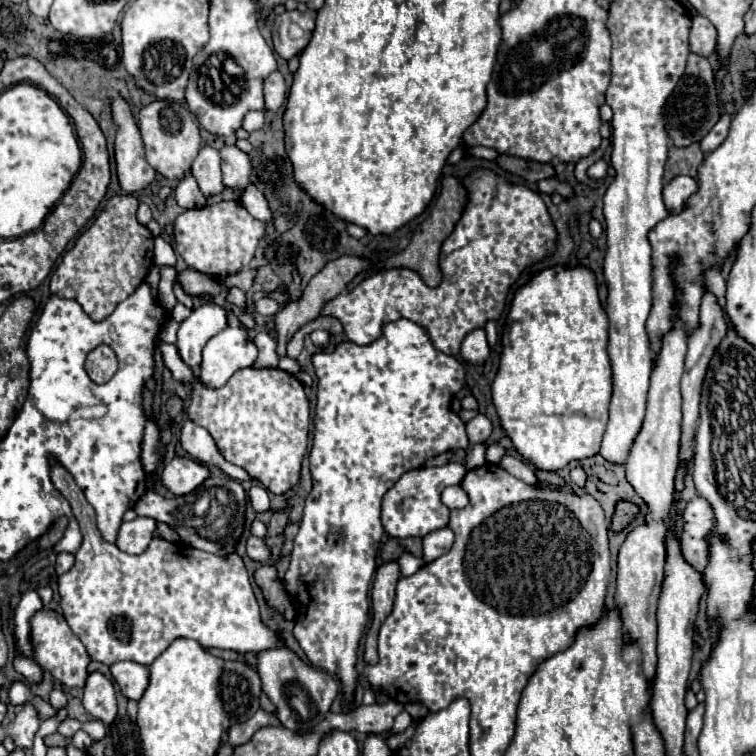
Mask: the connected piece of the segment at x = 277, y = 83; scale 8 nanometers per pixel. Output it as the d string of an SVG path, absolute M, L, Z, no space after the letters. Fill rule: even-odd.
M273 72L265 78L265 108L267 110L277 110L285 102L287 96L287 86L281 76L281 72Z

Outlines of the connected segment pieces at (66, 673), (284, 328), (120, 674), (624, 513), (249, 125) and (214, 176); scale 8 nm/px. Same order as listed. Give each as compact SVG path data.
M43 608L39 612L35 612L35 616L29 620L31 626L31 644L33 644L33 658L35 662L51 672L53 678L57 678L61 684L69 686L69 688L83 688L85 680L89 676L87 672L87 664L91 662L85 646L81 644L81 640L71 632L71 628L67 626L65 618L49 608Z
M341 256L341 258L333 260L333 262L329 262L317 276L311 278L311 282L307 284L307 288L305 288L303 296L299 298L299 302L287 304L287 306L273 318L273 328L275 328L275 332L277 332L277 356L279 356L279 358L285 356L285 346L287 346L287 342L291 340L291 336L293 336L303 324L307 324L309 320L315 320L315 318L321 314L325 302L329 302L329 300L333 300L335 296L339 296L341 292L345 292L345 286L347 286L361 270L365 270L367 266L369 266L369 260L355 258L355 256Z
M117 662L111 664L111 674L117 680L117 684L121 686L121 692L131 698L131 700L139 700L145 692L145 688L149 686L149 668L137 662Z
M619 502L617 504L617 510L615 510L615 516L613 516L613 530L615 532L619 532L623 526L627 526L629 524L629 520L633 518L637 514L637 508L633 506L633 504L629 504L629 502Z
M247 112L247 114L245 114L243 128L245 128L247 132L259 130L261 126L263 126L263 112Z
M203 146L199 150L199 156L195 158L193 166L191 166L191 174L195 176L201 192L205 196L211 194L219 194L225 186L221 182L221 158L219 158L219 150L211 148L211 146Z

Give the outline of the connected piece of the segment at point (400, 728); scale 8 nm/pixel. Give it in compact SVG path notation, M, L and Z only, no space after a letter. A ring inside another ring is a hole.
M403 710L395 718L393 727L391 729L391 734L403 732L411 725L412 721L413 718L410 716L410 714L406 710Z

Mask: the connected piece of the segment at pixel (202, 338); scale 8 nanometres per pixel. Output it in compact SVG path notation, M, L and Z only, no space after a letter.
M203 304L185 318L177 330L177 348L191 368L201 364L203 346L227 326L227 310L217 304Z

